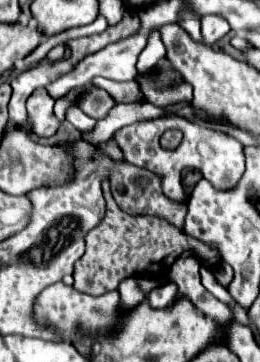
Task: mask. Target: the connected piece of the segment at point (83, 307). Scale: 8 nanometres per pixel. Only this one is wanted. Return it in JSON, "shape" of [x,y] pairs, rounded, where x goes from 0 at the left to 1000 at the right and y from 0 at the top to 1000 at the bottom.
{"shape":[[[215,779],[215,785],[200,785],[192,796],[177,796],[138,823],[131,856],[138,856],[138,878],[146,884],[162,884],[162,890],[185,890],[192,884],[200,895],[215,895],[238,912],[246,934],[262,945],[277,945],[285,939],[285,906],[292,906],[292,895],[315,895],[338,912],[392,912],[392,906],[454,901],[454,862],[446,862],[454,829],[462,829],[454,823],[454,801],[362,823],[362,818],[292,807],[277,790],[246,790],[238,779]]]}

